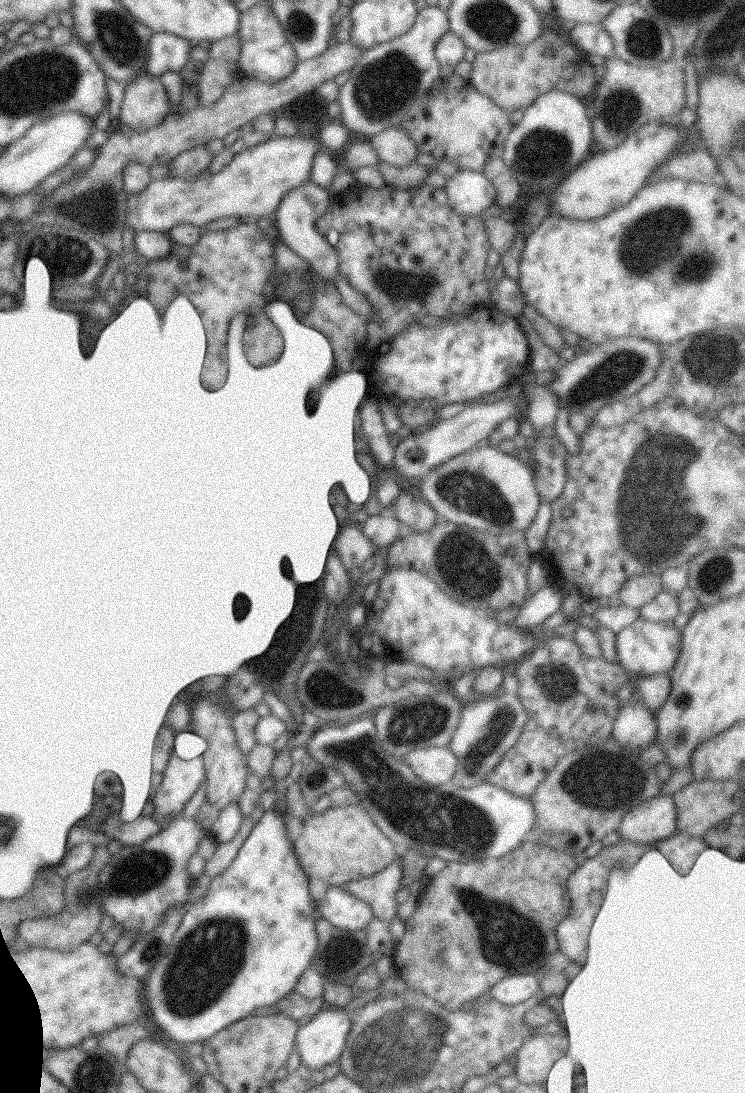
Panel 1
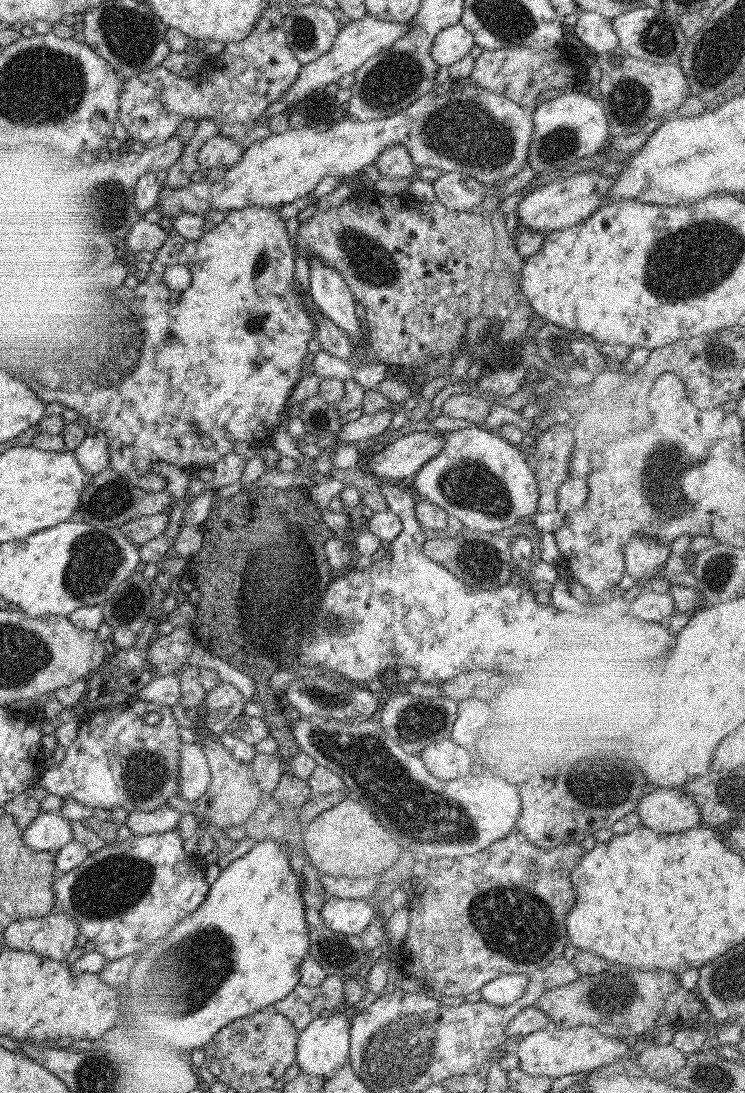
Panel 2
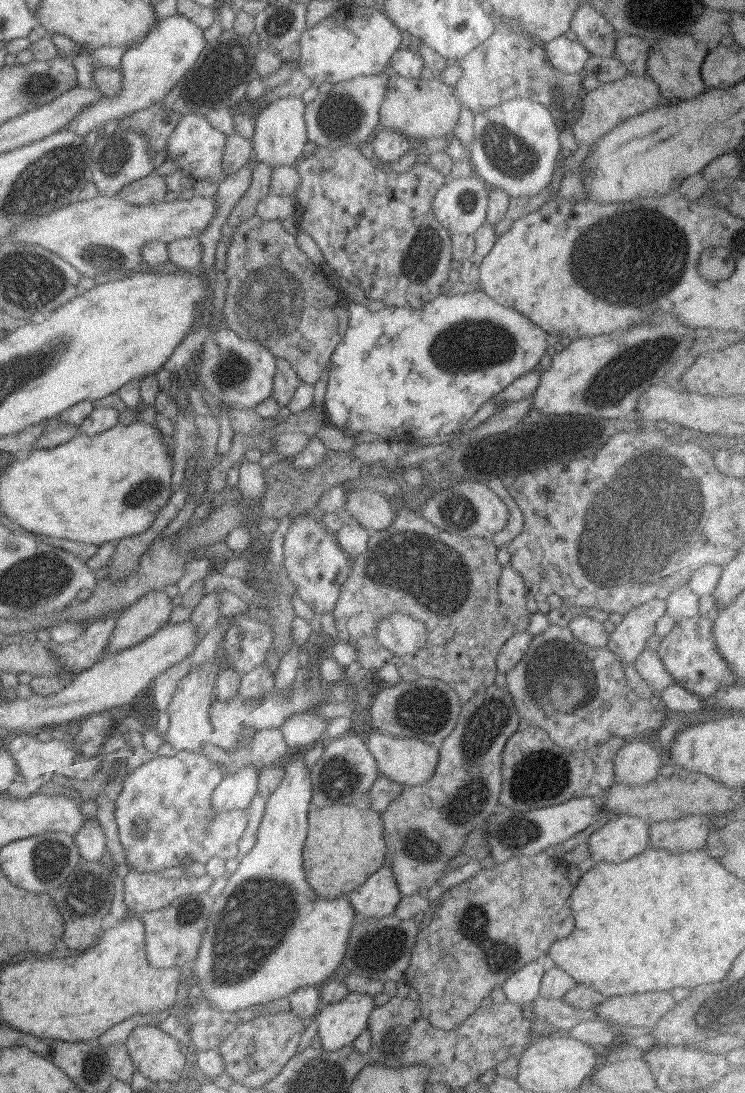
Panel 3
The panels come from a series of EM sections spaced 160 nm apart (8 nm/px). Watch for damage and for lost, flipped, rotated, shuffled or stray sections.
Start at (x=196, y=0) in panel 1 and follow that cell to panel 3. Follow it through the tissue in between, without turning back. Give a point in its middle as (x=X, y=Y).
(x=105, y=13)

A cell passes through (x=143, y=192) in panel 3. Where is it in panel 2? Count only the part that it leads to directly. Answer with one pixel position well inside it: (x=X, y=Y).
(x=219, y=151)

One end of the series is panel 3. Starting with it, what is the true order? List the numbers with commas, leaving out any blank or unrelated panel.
3, 1, 2

